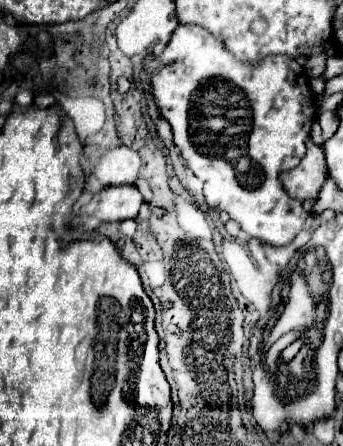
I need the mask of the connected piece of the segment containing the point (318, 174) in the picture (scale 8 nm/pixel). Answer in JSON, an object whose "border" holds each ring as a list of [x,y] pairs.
{"border":[[[307,140],[307,154],[303,156],[301,164],[293,168],[291,172],[285,172],[281,176],[285,190],[289,196],[299,200],[317,198],[323,182],[327,180],[327,166],[323,148],[315,146],[311,140]]]}

